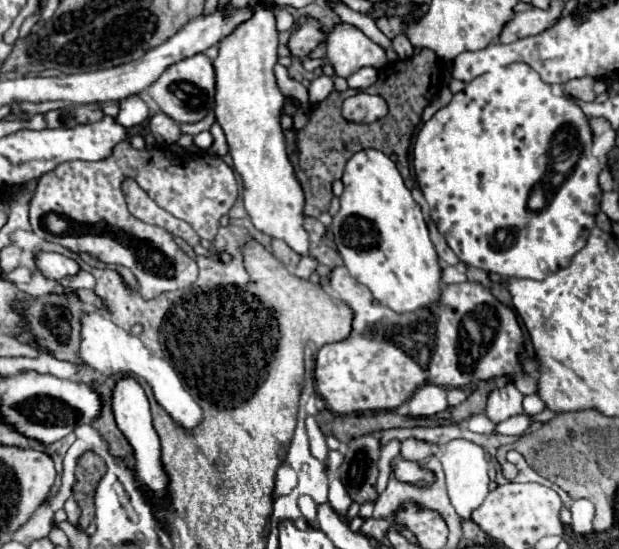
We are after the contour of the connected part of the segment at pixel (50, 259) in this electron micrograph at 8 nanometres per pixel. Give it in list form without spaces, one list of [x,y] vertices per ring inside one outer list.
[[[41,252],[35,260],[39,272],[51,280],[57,280],[57,278],[63,278],[67,274],[77,274],[79,272],[79,266],[75,260],[69,260],[61,254],[53,254],[53,252]]]

